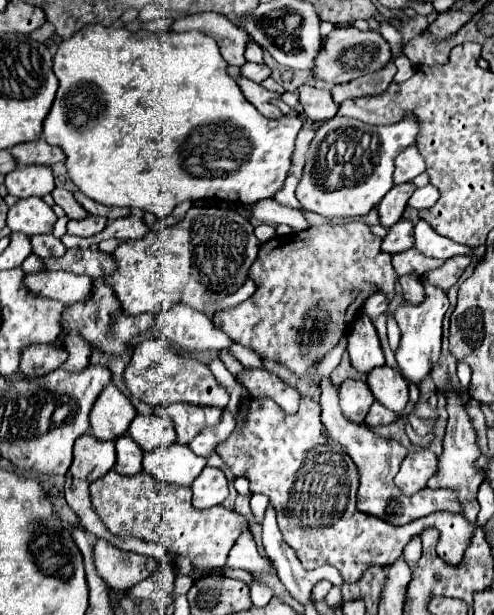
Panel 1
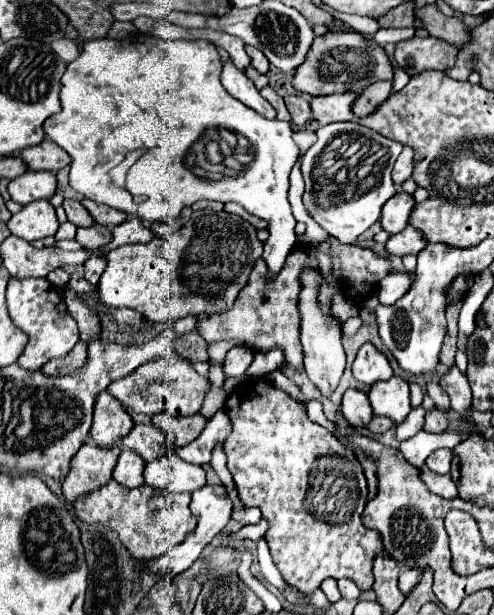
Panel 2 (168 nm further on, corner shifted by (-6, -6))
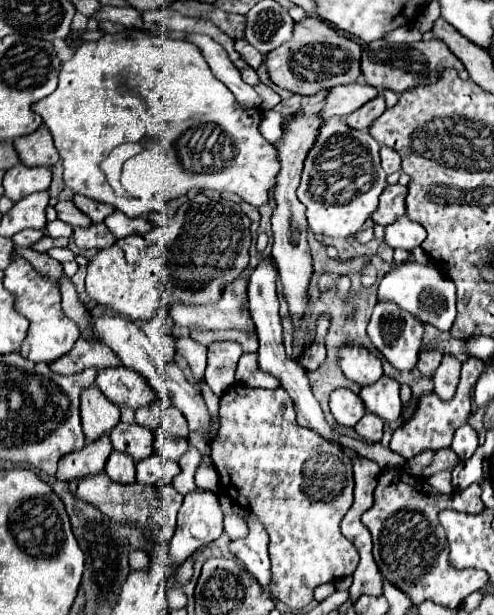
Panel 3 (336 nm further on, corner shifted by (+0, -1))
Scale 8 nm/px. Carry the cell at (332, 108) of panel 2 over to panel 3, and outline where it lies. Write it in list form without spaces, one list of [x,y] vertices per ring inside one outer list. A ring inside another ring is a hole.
[[[345,84],[345,86],[335,86],[329,90],[329,96],[325,100],[325,106],[321,110],[323,118],[331,118],[331,116],[347,116],[351,112],[355,112],[357,108],[361,108],[363,104],[367,104],[369,100],[377,98],[379,90],[369,86],[369,84]]]

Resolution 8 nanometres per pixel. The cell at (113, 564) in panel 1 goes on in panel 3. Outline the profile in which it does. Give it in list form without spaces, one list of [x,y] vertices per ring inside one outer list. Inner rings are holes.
[[[191,492],[177,514],[177,530],[169,544],[169,558],[185,562],[201,546],[223,534],[223,514],[213,492]]]

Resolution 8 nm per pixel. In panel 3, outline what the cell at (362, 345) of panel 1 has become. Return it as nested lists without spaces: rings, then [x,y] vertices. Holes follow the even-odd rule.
[[[343,344],[337,352],[337,358],[339,358],[339,368],[341,372],[357,382],[359,386],[367,386],[367,384],[373,384],[381,378],[383,374],[383,368],[381,368],[381,360],[369,352],[365,346],[359,346],[359,344]]]

